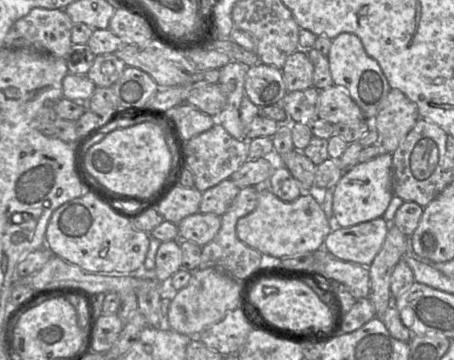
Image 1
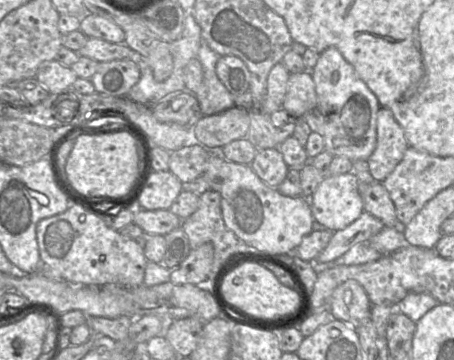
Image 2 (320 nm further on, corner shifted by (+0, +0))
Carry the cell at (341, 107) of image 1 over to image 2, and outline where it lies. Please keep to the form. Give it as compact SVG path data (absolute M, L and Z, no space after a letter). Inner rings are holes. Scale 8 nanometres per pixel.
M310 71L291 73L282 105L291 119L302 119L317 106L315 83Z

